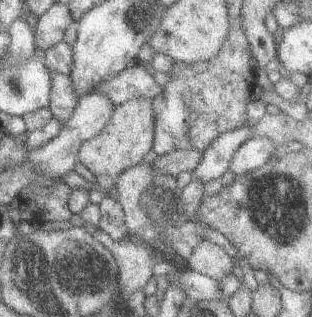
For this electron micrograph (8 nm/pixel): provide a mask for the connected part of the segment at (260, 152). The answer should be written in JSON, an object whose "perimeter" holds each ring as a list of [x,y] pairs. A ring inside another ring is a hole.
{"perimeter":[[[267,137],[249,138],[231,155],[228,171],[239,176],[251,171],[253,167],[263,165],[263,161],[271,155],[271,149],[273,143]]]}

